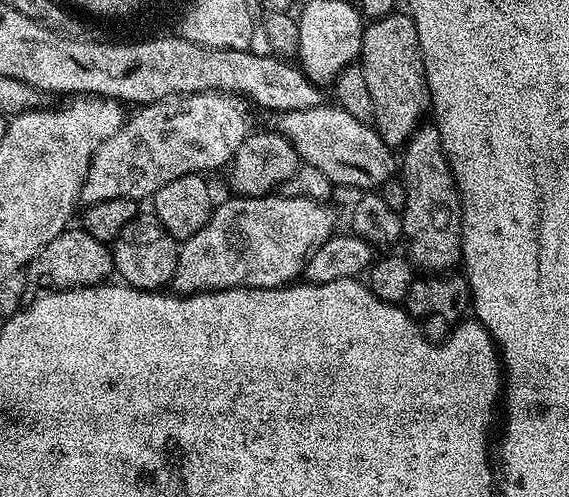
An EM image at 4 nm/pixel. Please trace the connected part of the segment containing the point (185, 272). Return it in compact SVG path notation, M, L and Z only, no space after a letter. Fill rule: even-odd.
M250 196L232 198L216 205L212 216L198 233L180 245L180 260L174 271L171 288L174 293L192 296L195 292L218 292L224 288L283 288L304 273L315 250L334 236L333 212L325 202L302 196Z

